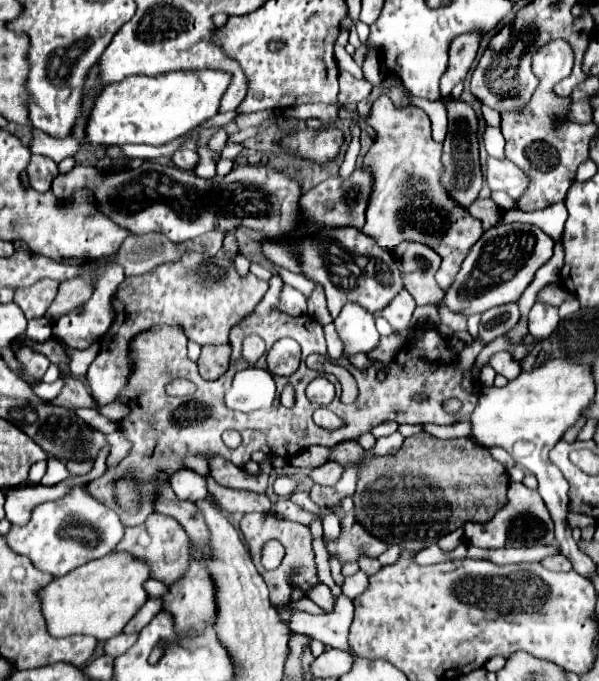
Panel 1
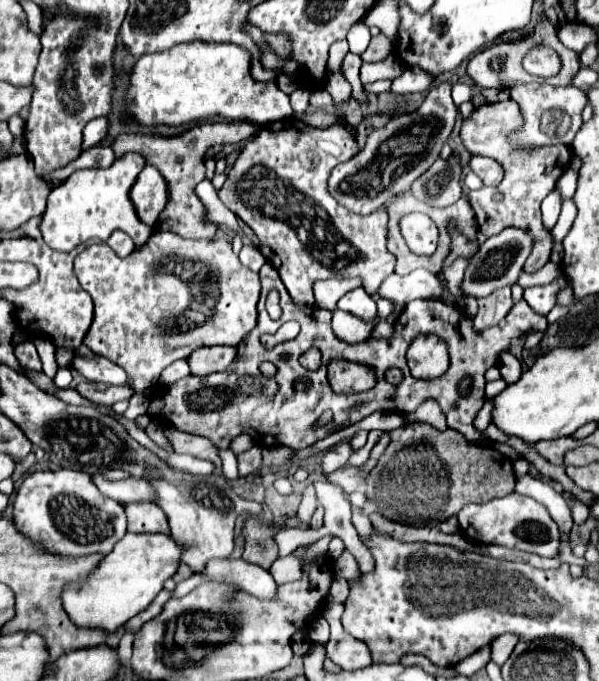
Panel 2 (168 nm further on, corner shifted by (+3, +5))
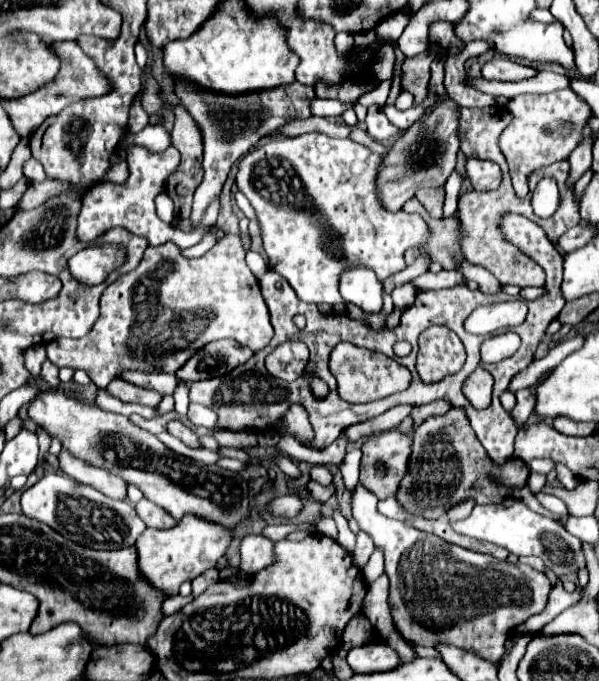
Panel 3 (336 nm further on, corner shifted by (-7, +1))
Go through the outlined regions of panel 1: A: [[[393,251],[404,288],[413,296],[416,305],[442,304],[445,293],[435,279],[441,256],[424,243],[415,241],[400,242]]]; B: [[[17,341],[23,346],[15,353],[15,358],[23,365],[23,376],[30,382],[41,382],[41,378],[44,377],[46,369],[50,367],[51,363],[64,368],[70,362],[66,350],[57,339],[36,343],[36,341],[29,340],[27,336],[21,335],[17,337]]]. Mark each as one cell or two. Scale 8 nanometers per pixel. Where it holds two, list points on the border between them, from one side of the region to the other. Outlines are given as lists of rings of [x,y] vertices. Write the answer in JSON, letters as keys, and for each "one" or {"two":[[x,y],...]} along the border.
{"A":"one","B":{"two":[[23,345],[40,351],[51,362]]}}

